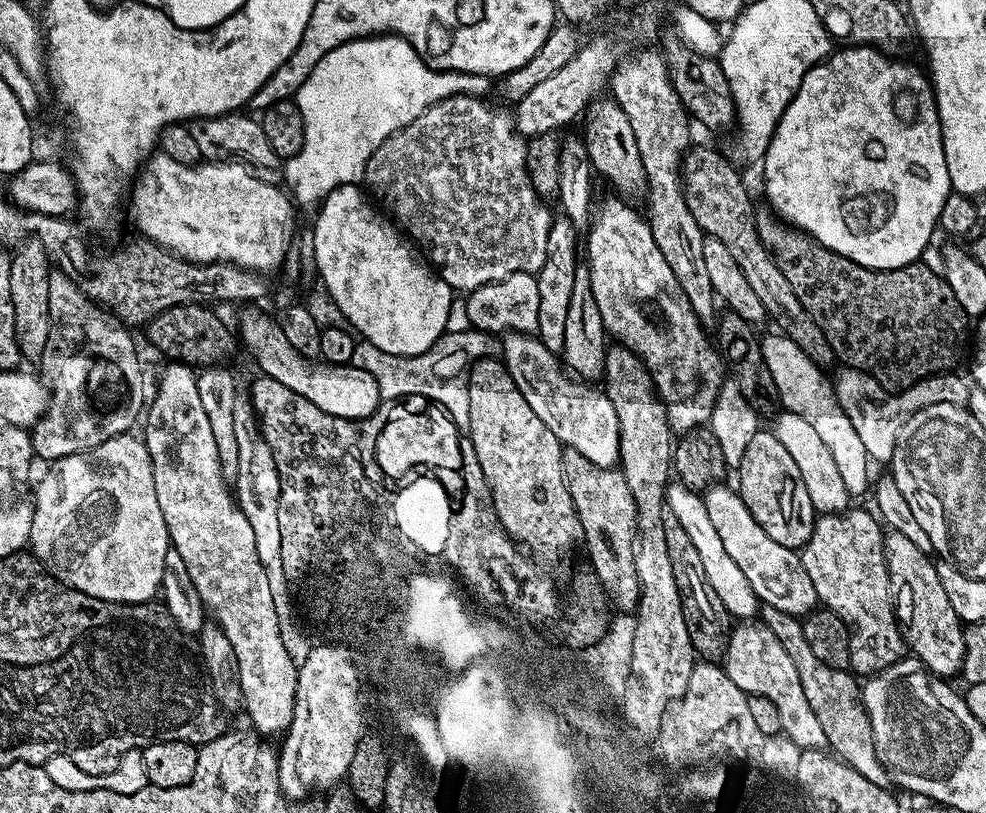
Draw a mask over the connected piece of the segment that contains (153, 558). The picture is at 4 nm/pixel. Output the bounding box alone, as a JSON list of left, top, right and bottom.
[30,434,170,604]

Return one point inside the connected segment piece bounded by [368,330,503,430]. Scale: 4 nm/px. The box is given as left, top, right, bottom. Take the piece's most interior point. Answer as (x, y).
(440, 373)

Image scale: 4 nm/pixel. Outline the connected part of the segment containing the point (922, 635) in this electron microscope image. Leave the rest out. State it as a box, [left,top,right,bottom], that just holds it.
[884,531,965,678]

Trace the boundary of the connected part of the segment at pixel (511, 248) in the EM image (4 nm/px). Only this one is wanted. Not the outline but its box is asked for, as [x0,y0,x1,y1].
[364,96,554,294]

